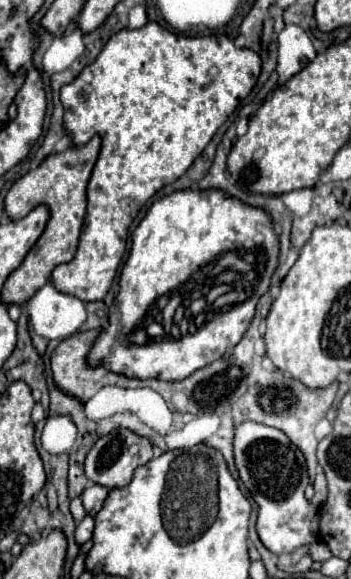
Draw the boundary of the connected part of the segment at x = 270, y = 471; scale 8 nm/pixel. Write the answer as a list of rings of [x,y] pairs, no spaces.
[[[245,421],[235,429],[233,453],[237,473],[259,507],[257,535],[261,543],[275,555],[293,553],[295,549],[313,543],[319,529],[319,511],[303,495],[309,485],[309,475],[303,453],[291,445],[289,437],[279,429]]]

